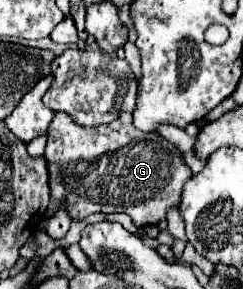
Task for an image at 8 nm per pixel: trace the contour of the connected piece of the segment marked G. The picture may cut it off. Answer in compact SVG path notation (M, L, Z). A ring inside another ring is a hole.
M55 113L51 127L47 129L47 171L51 185L51 205L47 207L45 217L53 217L61 205L71 213L73 221L81 221L91 213L127 213L137 227L155 225L165 219L169 207L177 207L181 199L183 185L191 179L191 171L185 165L179 151L157 133L141 133L133 125L123 125L121 121L113 121L109 125L99 127L79 127L65 113Z

